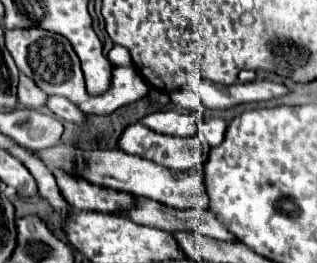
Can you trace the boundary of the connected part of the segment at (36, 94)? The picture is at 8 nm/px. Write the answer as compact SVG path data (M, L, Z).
M20 76L20 84L18 84L18 104L24 108L44 108L48 100L48 94L44 94L34 80L30 80L28 76Z

